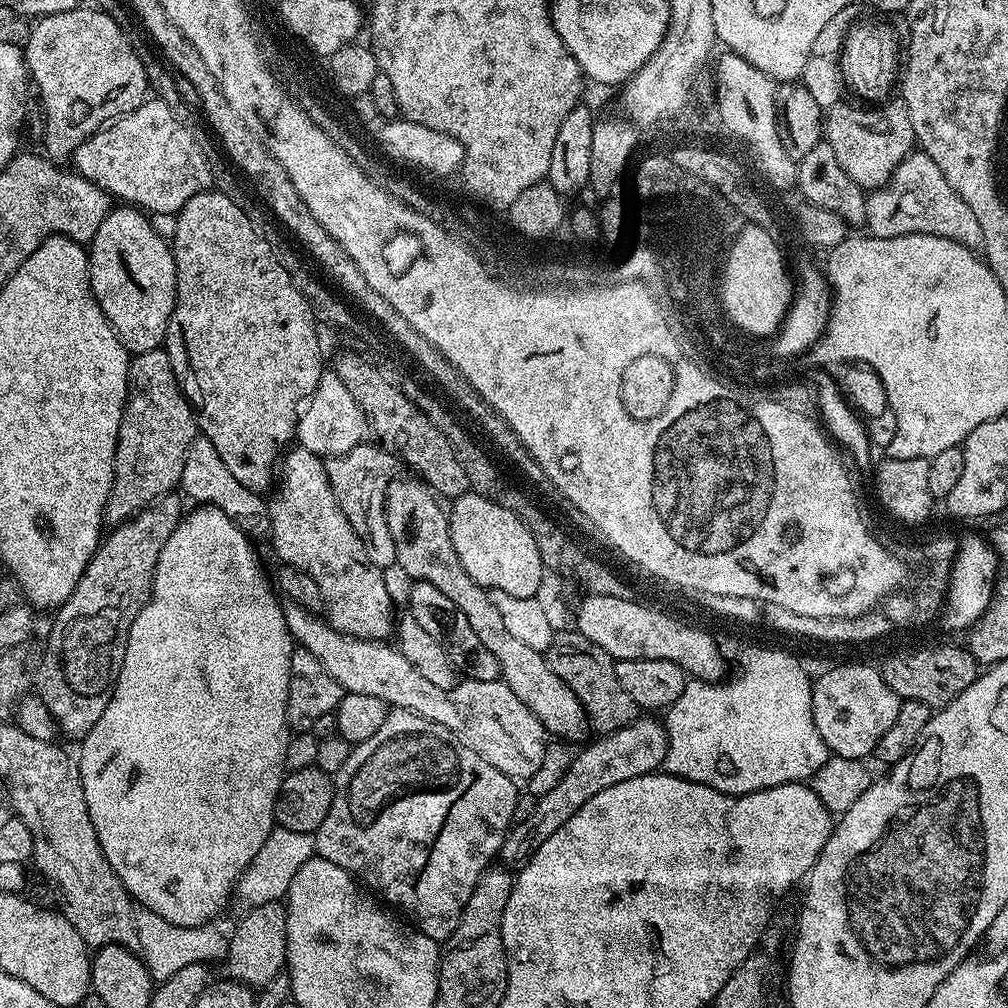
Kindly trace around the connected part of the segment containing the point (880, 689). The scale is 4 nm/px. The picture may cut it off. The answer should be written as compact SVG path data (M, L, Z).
M868 662L853 663L840 664L815 677L812 713L814 726L818 726L818 734L822 734L822 742L826 742L831 755L864 760L875 753L882 734L886 734L894 718L898 718L902 701L890 686L886 686L879 667Z

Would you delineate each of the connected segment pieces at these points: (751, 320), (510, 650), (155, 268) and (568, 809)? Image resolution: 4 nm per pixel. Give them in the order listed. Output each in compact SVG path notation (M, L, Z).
M752 222L745 226L739 236L732 243L728 252L731 255L731 268L728 268L728 292L722 297L722 308L728 316L744 332L752 336L768 336L776 334L788 312L788 307L794 297L794 280L788 277L788 268L784 265L784 256L776 245L774 237L768 233L769 229Z
M403 474L393 478L384 503L384 517L388 523L388 533L394 538L398 568L409 576L409 581L425 580L432 586L438 586L438 590L442 590L442 594L446 594L446 598L450 598L450 602L454 602L454 606L458 606L458 610L470 618L470 626L474 626L474 634L482 638L482 646L486 646L486 650L498 658L504 684L510 686L510 690L514 690L522 702L526 702L530 711L544 723L545 729L551 735L552 732L556 735L553 737L568 742L583 741L584 731L589 731L590 723L582 702L549 666L545 653L525 646L517 636L510 634L494 602L490 602L489 589L478 586L478 582L466 574L466 566L458 562L458 554L450 538L445 505L444 508L440 505L443 503L423 479L415 479L411 480Z
M116 206L98 226L98 234L94 234L87 253L92 293L124 349L135 354L161 347L168 336L168 328L170 332L172 311L176 305L176 267L169 241L158 236L149 217L141 209Z
M644 714L622 726L617 732L610 732L596 738L593 744L585 743L581 752L577 751L570 762L570 770L562 774L562 779L550 794L539 797L534 810L527 818L516 820L508 830L507 838L502 842L499 863L505 869L519 870L527 864L529 858L557 830L562 830L594 794L602 794L610 786L618 786L618 782L626 782L630 778L644 776L647 772L655 772L661 767L668 749L668 730L663 723L651 720L651 715Z

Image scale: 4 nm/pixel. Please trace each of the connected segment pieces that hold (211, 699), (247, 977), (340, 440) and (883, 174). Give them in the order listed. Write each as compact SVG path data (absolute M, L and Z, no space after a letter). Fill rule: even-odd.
M209 504L196 506L193 509L193 512L189 516L187 513L181 519L180 524L170 534L170 538L166 538L166 546L162 546L162 554L158 554L158 566L154 570L152 593L149 594L147 602L142 606L142 610L136 615L134 622L130 626L122 670L116 679L116 687L112 690L110 702L106 706L106 710L102 710L102 718L98 718L98 722L94 722L94 730L90 730L82 737L81 744L84 745L81 746L80 752L78 751L78 763L80 765L80 773L82 774L82 790L86 794L86 810L90 810L90 822L94 822L94 830L98 834L98 842L102 846L102 850L114 870L114 874L118 874L122 886L126 886L128 895L132 897L139 907L149 908L151 912L158 914L158 918L166 918L166 922L170 922L174 926L182 926L183 928L197 928L203 924L215 921L212 919L227 906L228 900L230 904L234 896L236 881L239 880L240 875L254 862L258 850L262 850L266 838L272 833L273 827L276 824L275 802L278 798L279 788L282 786L286 775L284 763L286 762L286 746L288 745L288 737L290 735L286 706L288 705L288 687L290 686L292 653L294 651L294 641L290 633L288 633L281 601L276 601L276 596L278 597L277 589L269 577L268 580L264 577L264 568L260 565L260 556L256 553L255 546L252 545L255 543L231 518L226 514L222 514L222 510L218 510Z
M279 900L266 902L243 913L240 925L228 936L227 975L253 990L267 987L271 980L285 971L287 958L287 910Z
M325 371L321 376L318 386L307 397L302 411L296 418L295 439L299 447L310 450L315 456L327 458L346 454L354 446L358 446L366 436L364 412L354 402L350 390L346 390L342 378L338 378L335 371Z
M847 102L831 105L824 118L824 140L834 146L842 170L846 170L860 188L875 190L883 188L892 179L894 170L914 151L916 135L903 102L888 104L885 108L860 107L864 108L855 108Z

